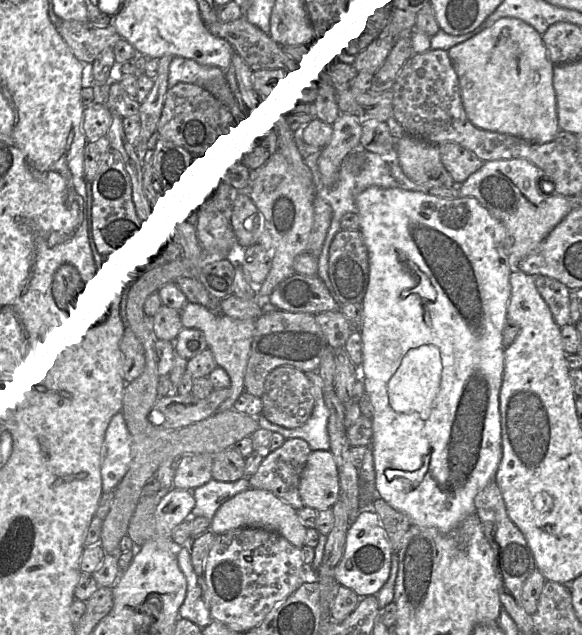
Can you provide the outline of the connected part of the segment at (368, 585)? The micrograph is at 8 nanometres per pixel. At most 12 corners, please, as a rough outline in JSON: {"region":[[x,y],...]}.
{"region":[[372,502],[350,525],[335,579],[376,596],[392,549]]}

